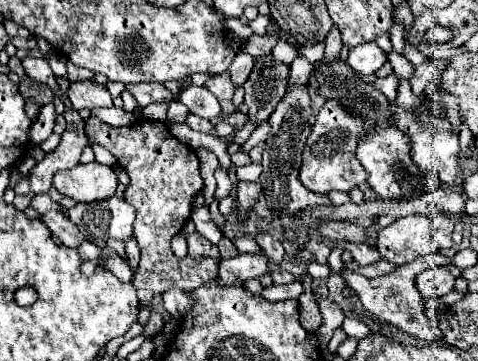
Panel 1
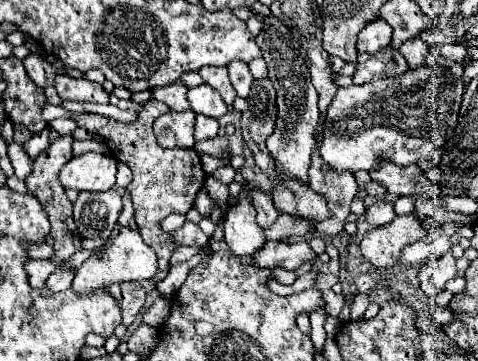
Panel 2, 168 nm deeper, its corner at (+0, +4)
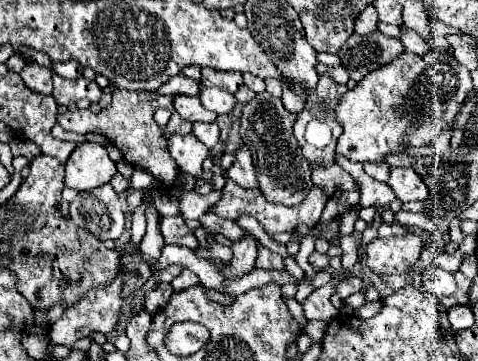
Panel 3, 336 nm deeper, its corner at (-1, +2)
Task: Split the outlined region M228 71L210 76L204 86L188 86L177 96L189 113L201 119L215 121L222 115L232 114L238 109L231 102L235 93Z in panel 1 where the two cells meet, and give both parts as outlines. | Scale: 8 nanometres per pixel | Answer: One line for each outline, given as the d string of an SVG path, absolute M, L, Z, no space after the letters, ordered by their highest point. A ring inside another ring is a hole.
M228 71L210 76L210 79L206 81L204 86L218 99L222 107L223 115L232 114L238 111L231 102L236 88L232 85L231 76Z
M188 86L177 99L189 109L190 114L201 119L215 121L223 115L218 99L205 86Z

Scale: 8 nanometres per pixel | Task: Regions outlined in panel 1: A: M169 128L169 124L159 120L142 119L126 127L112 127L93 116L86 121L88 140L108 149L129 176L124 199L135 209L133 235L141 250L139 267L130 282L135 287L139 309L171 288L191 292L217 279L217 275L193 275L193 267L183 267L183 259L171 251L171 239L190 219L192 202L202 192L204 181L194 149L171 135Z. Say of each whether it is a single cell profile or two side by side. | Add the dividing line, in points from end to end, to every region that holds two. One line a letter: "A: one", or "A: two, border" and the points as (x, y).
A: one

